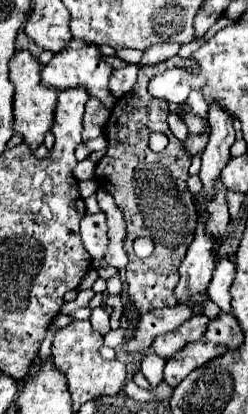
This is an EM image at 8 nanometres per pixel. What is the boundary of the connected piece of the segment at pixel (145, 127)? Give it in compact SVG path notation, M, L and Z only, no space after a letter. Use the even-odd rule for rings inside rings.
M174 56L166 62L154 66L142 66L138 72L138 82L134 90L122 96L104 128L104 136L108 140L108 152L96 166L96 182L102 190L110 192L116 200L118 208L124 212L128 234L126 234L126 282L128 282L128 298L138 312L148 312L164 306L176 306L174 288L178 282L178 268L184 260L184 254L194 238L196 230L196 208L192 196L186 188L190 158L182 148L182 142L168 128L168 104L164 100L152 98L146 90L150 78L156 74L176 68L176 66L194 66L194 62ZM134 116L140 122L134 122ZM150 132L162 132L168 136L170 144L162 152L152 152L148 148ZM138 236L148 236L154 240L154 254L148 258L138 258L132 250L132 244Z

